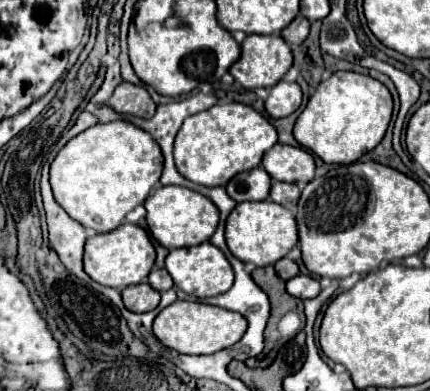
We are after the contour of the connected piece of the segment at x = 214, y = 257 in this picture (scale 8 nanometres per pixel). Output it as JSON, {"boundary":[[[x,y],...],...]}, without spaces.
{"boundary":[[[205,241],[201,245],[195,245],[195,247],[171,249],[171,253],[165,259],[165,267],[171,273],[177,289],[181,289],[181,291],[185,291],[189,295],[195,295],[199,299],[221,295],[221,293],[229,291],[231,283],[235,281],[233,267],[227,261],[225,253],[219,247],[215,247],[213,243],[209,243],[209,241]]]}

